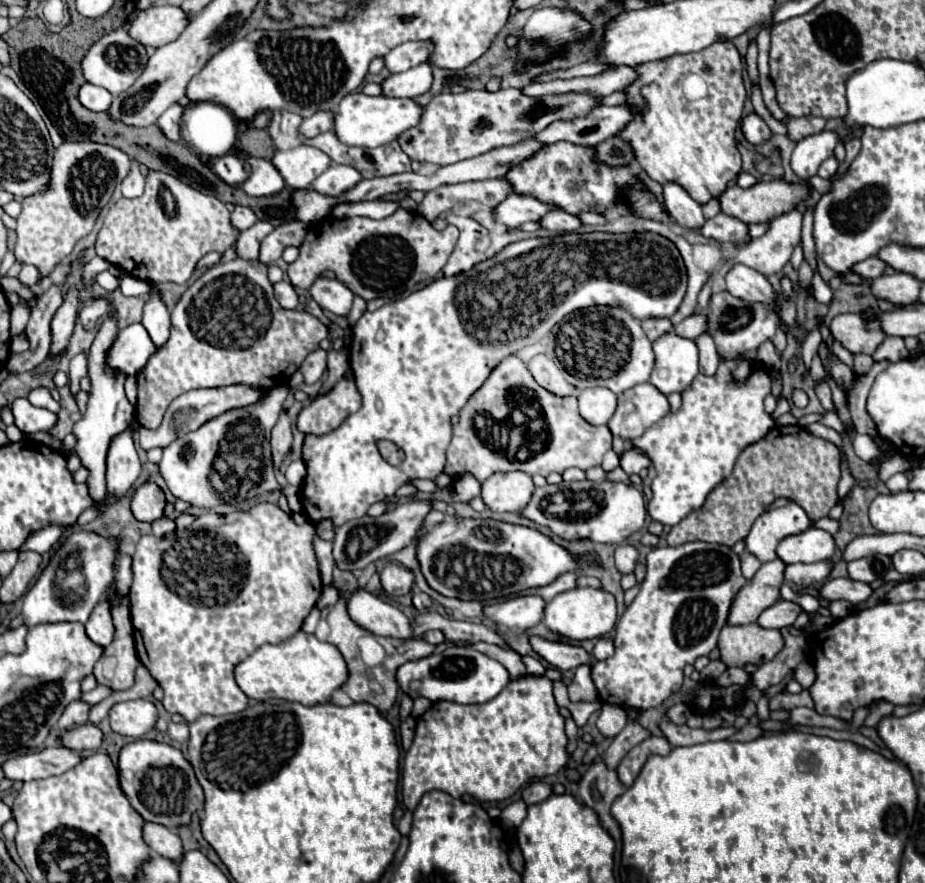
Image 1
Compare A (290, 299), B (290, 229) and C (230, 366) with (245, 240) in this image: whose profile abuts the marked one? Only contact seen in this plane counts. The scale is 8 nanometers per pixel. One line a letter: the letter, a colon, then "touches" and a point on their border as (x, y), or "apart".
A: apart
B: touches (262, 240)
C: touches (247, 259)

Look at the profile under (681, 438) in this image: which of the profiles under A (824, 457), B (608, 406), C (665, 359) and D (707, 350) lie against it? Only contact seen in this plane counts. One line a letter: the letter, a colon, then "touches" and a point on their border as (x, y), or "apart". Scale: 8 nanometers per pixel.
A: touches (725, 479)
B: apart
C: touches (691, 383)
D: touches (711, 375)

